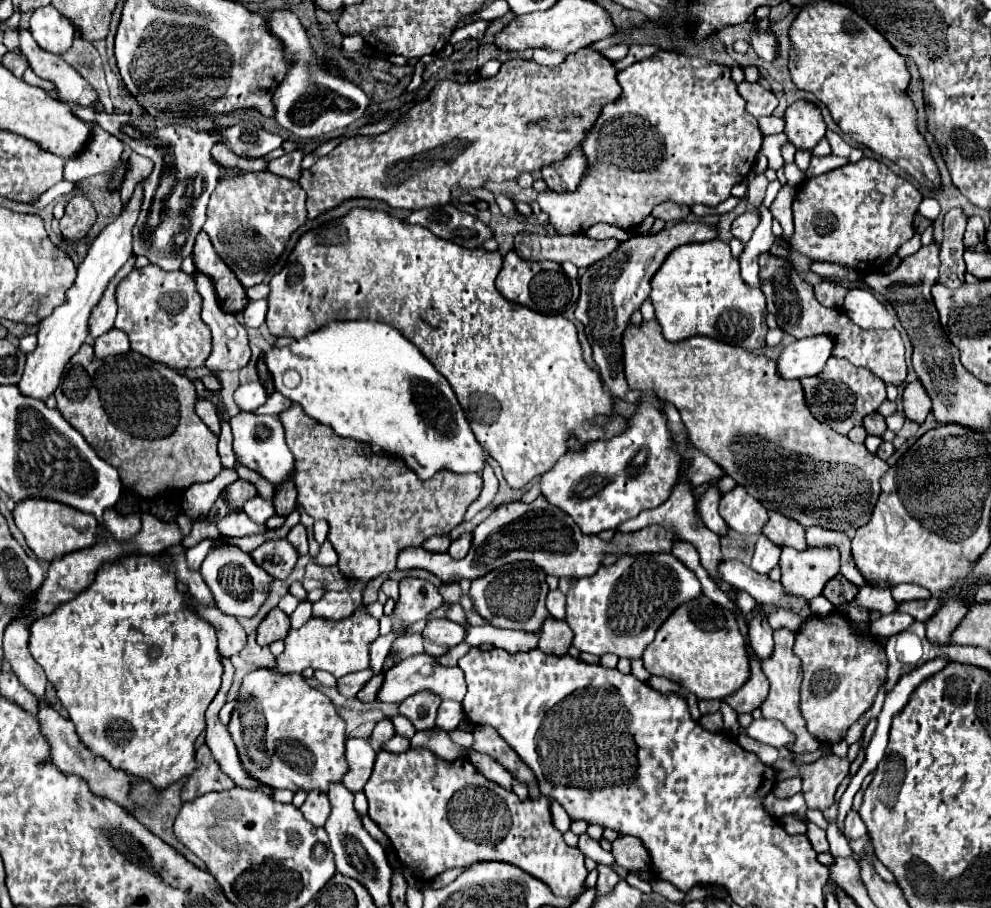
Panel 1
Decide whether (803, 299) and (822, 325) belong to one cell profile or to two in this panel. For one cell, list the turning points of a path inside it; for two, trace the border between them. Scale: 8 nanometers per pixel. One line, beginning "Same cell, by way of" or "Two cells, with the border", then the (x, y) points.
Same cell, by way of (811, 315)

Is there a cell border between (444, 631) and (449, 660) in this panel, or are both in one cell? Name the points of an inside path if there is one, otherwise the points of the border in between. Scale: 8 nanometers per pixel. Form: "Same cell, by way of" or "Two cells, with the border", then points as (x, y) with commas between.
Two cells, with the border (436, 658), (440, 657), (440, 655), (444, 655), (444, 653), (448, 651), (450, 647), (454, 647), (454, 645), (464, 642)

